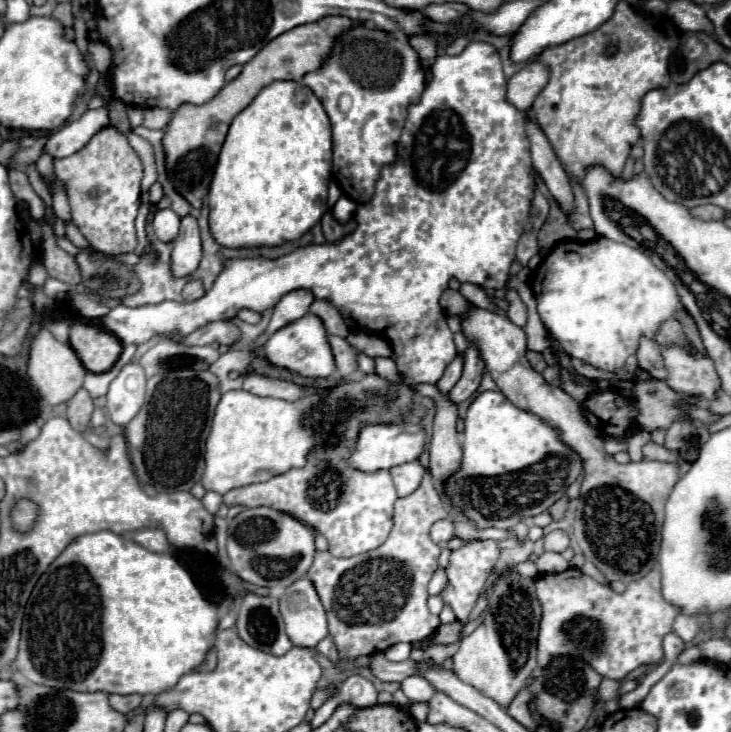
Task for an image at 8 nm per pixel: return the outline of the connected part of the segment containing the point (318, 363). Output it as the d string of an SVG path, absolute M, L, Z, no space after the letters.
M306 314L304 318L300 318L300 322L292 322L292 326L286 326L284 330L278 330L262 348L264 358L276 366L276 368L284 368L292 374L298 374L302 378L328 378L334 374L336 366L332 362L332 350L328 350L328 340L326 340L326 330L324 326L320 326L320 318L316 318L314 314Z

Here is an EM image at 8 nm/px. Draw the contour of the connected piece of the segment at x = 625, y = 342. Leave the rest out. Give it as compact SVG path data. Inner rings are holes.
M596 238L588 244L578 244L574 240L558 242L548 258L532 272L528 282L538 302L538 314L556 344L566 354L606 372L624 368L626 358L636 352L640 336L654 338L660 324L672 318L676 308L682 308L672 282L662 270L656 270L656 266L648 262L646 254L608 238Z

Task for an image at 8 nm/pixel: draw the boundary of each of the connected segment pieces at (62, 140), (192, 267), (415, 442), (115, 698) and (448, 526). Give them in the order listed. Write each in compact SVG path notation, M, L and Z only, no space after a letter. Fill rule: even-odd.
M98 108L98 110L88 110L84 112L78 120L74 122L68 122L66 126L62 126L58 132L54 132L50 136L50 140L46 142L46 152L52 156L52 158L64 158L64 156L70 156L74 152L78 152L80 148L84 148L90 138L106 128L110 124L110 118L106 114L104 108Z
M192 216L182 218L180 234L172 242L170 254L170 270L174 278L186 278L198 270L202 260L202 242L198 222Z
M410 424L408 426L366 426L354 448L352 448L352 454L348 458L348 464L360 472L378 472L378 470L388 470L392 466L398 466L398 464L404 464L404 462L412 462L412 460L418 460L420 452L424 450L424 440L426 440L426 434L424 430L418 426L418 424Z
M112 694L110 696L110 706L116 710L116 712L122 712L122 714L128 714L132 710L136 710L142 702L142 696L140 694L130 694L130 696L120 696L120 694Z
M448 518L434 522L432 528L430 528L430 538L432 538L432 542L436 542L436 544L444 544L444 542L448 542L452 536L454 536L454 522L448 520Z

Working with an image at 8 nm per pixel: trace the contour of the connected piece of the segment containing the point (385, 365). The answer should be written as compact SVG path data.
M376 356L376 358L374 358L374 362L376 362L376 374L380 374L382 378L392 378L392 380L396 380L398 370L396 370L396 364L394 364L394 360L392 360L392 358Z

